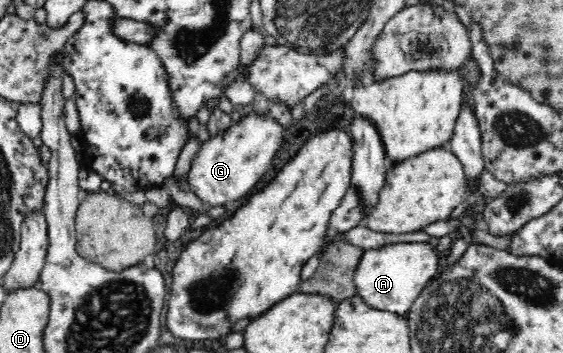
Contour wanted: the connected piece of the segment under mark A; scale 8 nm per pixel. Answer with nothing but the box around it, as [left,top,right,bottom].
[354,240,443,315]

